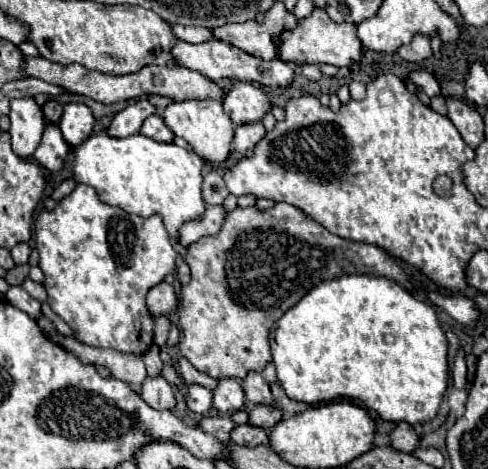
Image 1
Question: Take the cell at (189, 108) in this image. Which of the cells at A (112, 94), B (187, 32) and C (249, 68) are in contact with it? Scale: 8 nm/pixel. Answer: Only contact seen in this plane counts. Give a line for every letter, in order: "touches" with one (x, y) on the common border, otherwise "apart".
A: touches (197, 98)
B: apart
C: apart

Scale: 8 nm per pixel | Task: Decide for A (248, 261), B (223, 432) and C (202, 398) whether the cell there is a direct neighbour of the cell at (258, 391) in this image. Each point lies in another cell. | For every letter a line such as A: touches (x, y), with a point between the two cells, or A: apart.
A: touches (249, 372)
B: apart
C: apart

